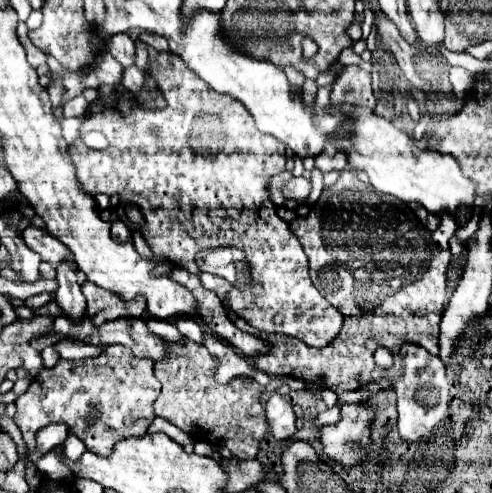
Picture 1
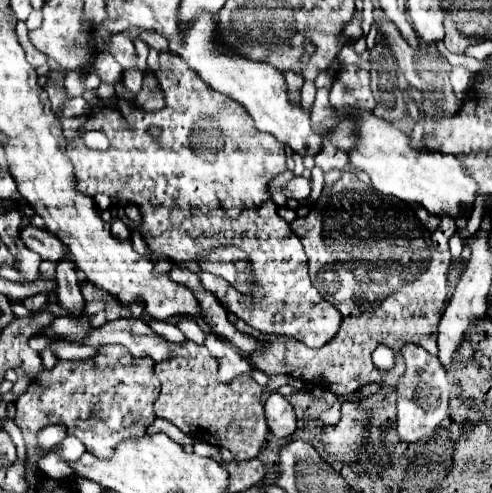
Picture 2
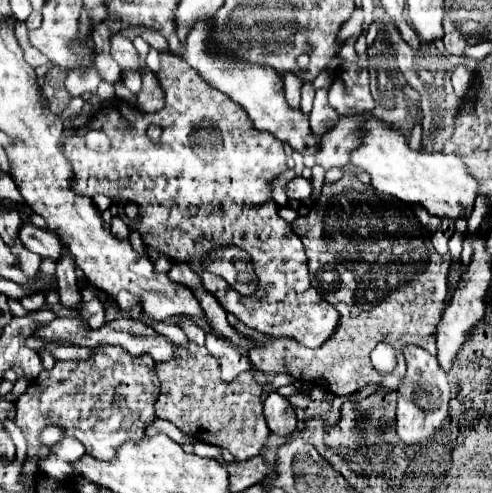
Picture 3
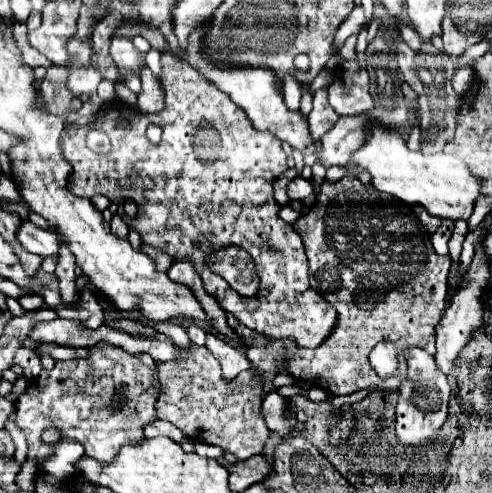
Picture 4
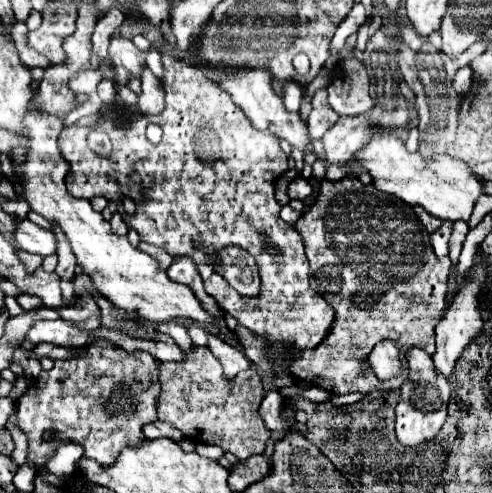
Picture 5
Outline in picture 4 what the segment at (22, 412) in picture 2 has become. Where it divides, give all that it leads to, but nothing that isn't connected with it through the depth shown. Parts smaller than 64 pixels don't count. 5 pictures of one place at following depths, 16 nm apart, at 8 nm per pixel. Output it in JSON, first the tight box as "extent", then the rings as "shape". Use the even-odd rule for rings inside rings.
{"extent":[16,344,158,462],"shape":[[[98,344],[90,350],[90,356],[84,360],[56,360],[52,370],[42,370],[40,376],[32,382],[32,386],[18,398],[16,402],[16,424],[22,428],[26,442],[28,442],[28,458],[42,462],[50,456],[52,446],[40,444],[42,430],[54,426],[62,430],[62,436],[76,438],[84,444],[86,456],[94,456],[96,460],[110,462],[114,460],[120,444],[136,442],[140,436],[132,436],[130,432],[144,432],[144,426],[156,420],[154,404],[158,400],[158,376],[156,376],[156,362],[148,354],[132,356],[120,346]]]}

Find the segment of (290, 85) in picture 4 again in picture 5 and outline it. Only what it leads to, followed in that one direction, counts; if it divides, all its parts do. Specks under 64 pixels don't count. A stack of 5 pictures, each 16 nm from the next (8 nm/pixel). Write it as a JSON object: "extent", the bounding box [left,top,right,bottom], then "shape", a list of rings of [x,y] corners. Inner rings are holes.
{"extent":[283,78,302,112],"shape":[[[286,78],[283,102],[289,112],[299,112],[302,101],[302,86],[294,78]]]}

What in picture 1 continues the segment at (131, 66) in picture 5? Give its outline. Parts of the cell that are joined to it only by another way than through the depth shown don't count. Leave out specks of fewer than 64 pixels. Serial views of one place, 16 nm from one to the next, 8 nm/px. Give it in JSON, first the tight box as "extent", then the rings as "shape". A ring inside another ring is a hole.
{"extent":[108,34,134,66],"shape":[[[116,34],[110,38],[108,52],[122,64],[122,66],[132,66],[134,64],[134,44],[128,34]]]}

